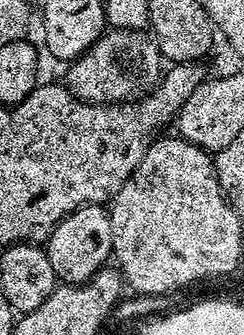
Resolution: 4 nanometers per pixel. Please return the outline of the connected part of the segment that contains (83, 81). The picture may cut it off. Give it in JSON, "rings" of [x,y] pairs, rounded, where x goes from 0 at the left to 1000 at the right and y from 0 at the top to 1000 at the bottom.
{"rings":[[[443,84],[381,143],[287,185],[279,206],[291,209],[266,233],[270,251],[332,299],[381,301],[398,313],[520,307],[615,281],[652,251],[676,206],[676,173],[652,155],[652,125],[631,107],[566,87]]]}

